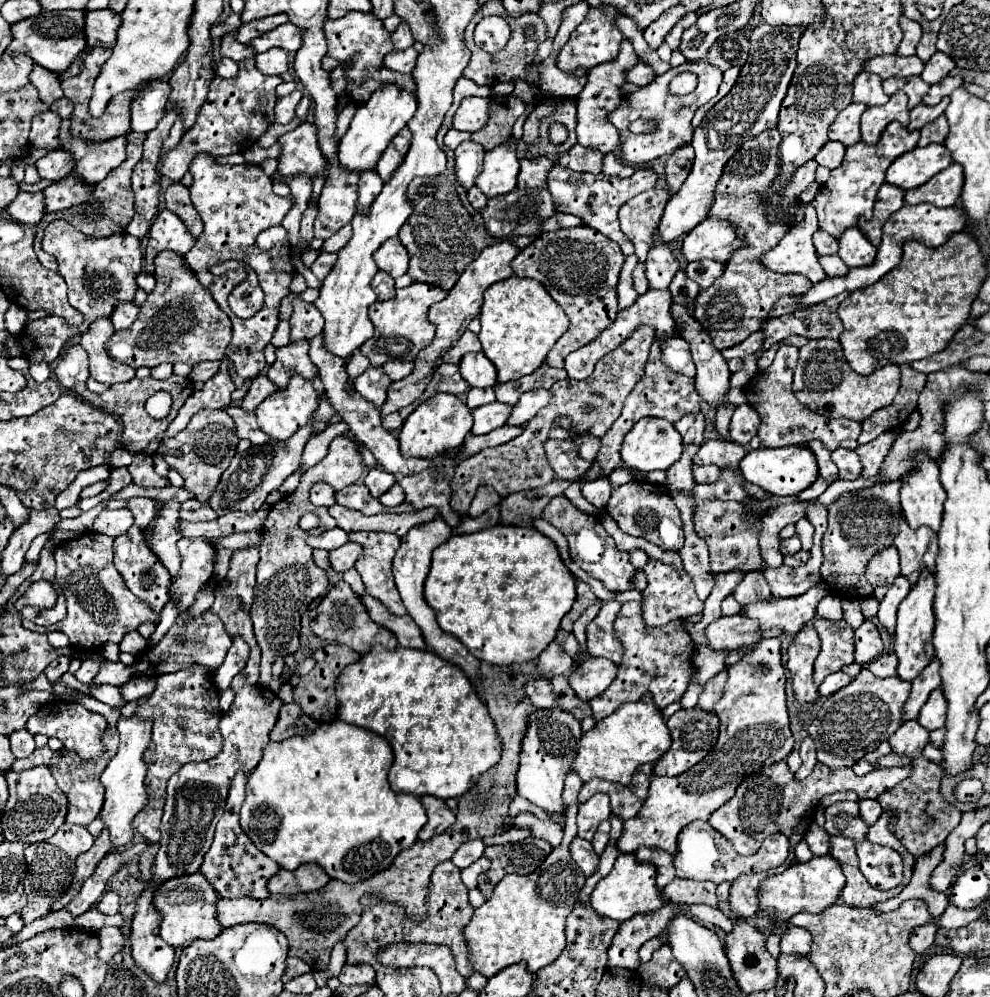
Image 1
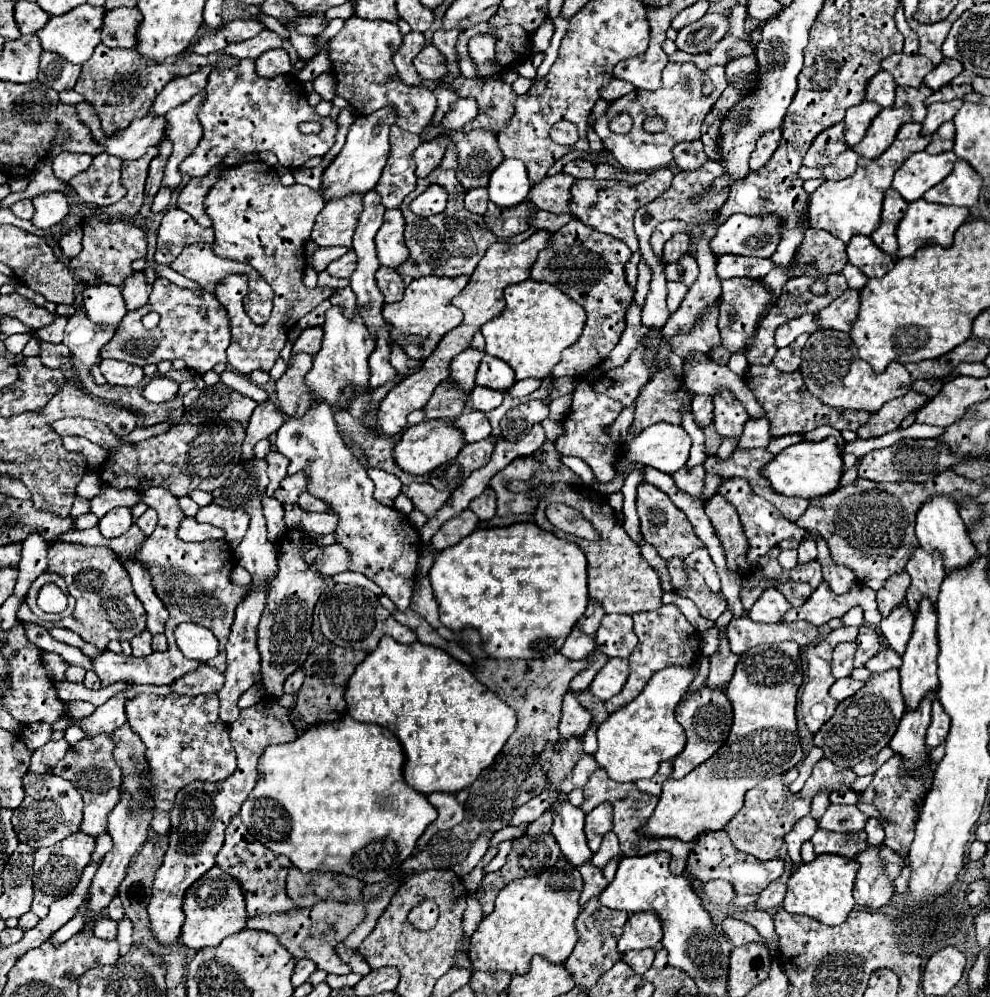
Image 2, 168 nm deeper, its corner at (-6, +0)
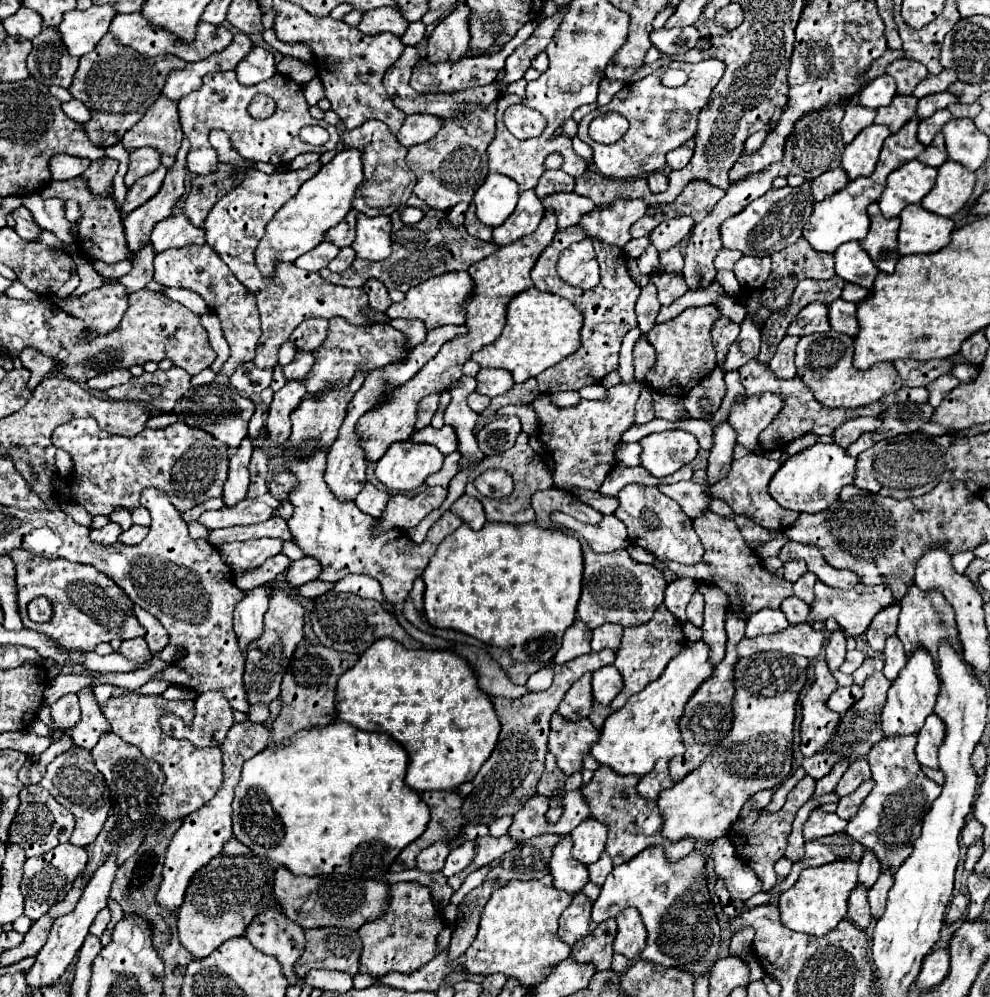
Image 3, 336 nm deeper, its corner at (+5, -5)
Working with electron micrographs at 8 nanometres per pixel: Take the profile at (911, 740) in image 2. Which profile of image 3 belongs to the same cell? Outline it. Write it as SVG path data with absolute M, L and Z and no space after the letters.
M916 735L882 739L872 747L866 759L872 771L874 789L846 825L846 835L872 851L880 863L880 871L886 871L890 875L894 875L896 869L912 855L912 845L920 837L922 819L942 791L940 785L936 785L922 773L922 767L916 761L914 747Z

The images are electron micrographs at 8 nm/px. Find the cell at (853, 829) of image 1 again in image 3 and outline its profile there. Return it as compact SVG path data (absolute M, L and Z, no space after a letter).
M822 809L812 811L810 819L804 825L804 839L814 841L814 839L820 839L820 837L842 833L844 823L848 823L848 821L838 819L834 813L824 813Z

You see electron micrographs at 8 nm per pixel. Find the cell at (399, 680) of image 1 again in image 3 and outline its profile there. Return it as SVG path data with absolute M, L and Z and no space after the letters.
M378 639L376 643L372 643L372 647L368 647L368 651L364 651L358 659L358 663L348 669L342 677L340 677L340 683L336 687L336 707L338 707L338 717L358 729L364 729L364 731L380 731L380 733L388 733L390 737L394 737L408 753L410 757L410 763L408 763L408 773L406 773L406 785L416 789L418 793L422 791L428 791L428 789L458 789L462 783L466 781L472 781L474 775L480 771L484 759L488 759L488 755L492 753L492 749L496 747L496 741L498 741L498 733L500 733L500 721L496 717L496 711L494 711L494 705L490 701L490 697L480 689L478 685L478 677L476 677L476 671L472 669L472 665L462 659L458 653L452 653L452 651L430 651L430 649L404 649L400 643L396 643L394 639Z

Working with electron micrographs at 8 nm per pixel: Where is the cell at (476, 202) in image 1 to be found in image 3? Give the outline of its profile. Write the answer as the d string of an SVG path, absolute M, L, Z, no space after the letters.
M460 203L448 211L448 221L454 227L460 227L464 223L464 211L468 209L468 203Z

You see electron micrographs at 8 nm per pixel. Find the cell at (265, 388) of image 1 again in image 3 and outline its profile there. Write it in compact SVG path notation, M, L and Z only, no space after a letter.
M244 439L236 455L230 459L230 471L228 471L228 481L224 485L224 503L226 507L234 507L248 495L248 485L250 485L250 473L248 473L248 463L252 457L252 443L250 439Z

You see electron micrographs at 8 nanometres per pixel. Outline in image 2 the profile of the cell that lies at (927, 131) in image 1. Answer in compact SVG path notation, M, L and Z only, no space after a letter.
M949 120L937 128L937 132L931 134L931 142L925 148L929 154L939 154L947 152L953 148L953 136L955 136L955 124Z

